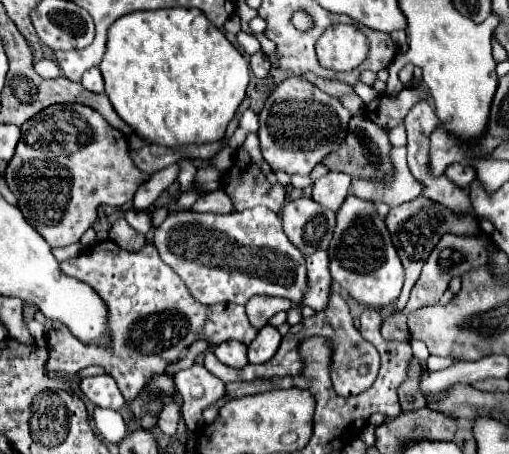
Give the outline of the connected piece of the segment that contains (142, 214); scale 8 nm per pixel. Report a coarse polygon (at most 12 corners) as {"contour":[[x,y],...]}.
{"contour":[[129,210],[126,221],[138,232],[152,228],[152,212]]}

